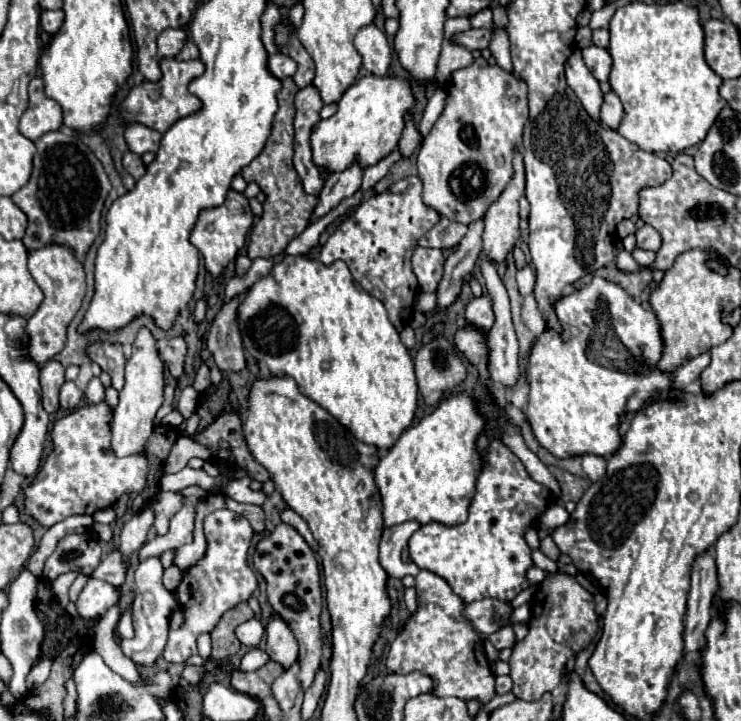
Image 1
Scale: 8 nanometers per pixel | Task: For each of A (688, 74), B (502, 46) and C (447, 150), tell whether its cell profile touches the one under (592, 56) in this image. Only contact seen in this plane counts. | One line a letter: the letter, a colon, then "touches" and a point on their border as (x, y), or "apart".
A: touches (611, 64)
B: apart
C: apart

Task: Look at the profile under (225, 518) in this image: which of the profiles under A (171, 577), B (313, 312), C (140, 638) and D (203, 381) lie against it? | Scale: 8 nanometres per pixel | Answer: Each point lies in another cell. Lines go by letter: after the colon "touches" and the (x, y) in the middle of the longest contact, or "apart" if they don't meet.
A: touches (180, 581)
B: apart
C: touches (167, 641)
D: apart

